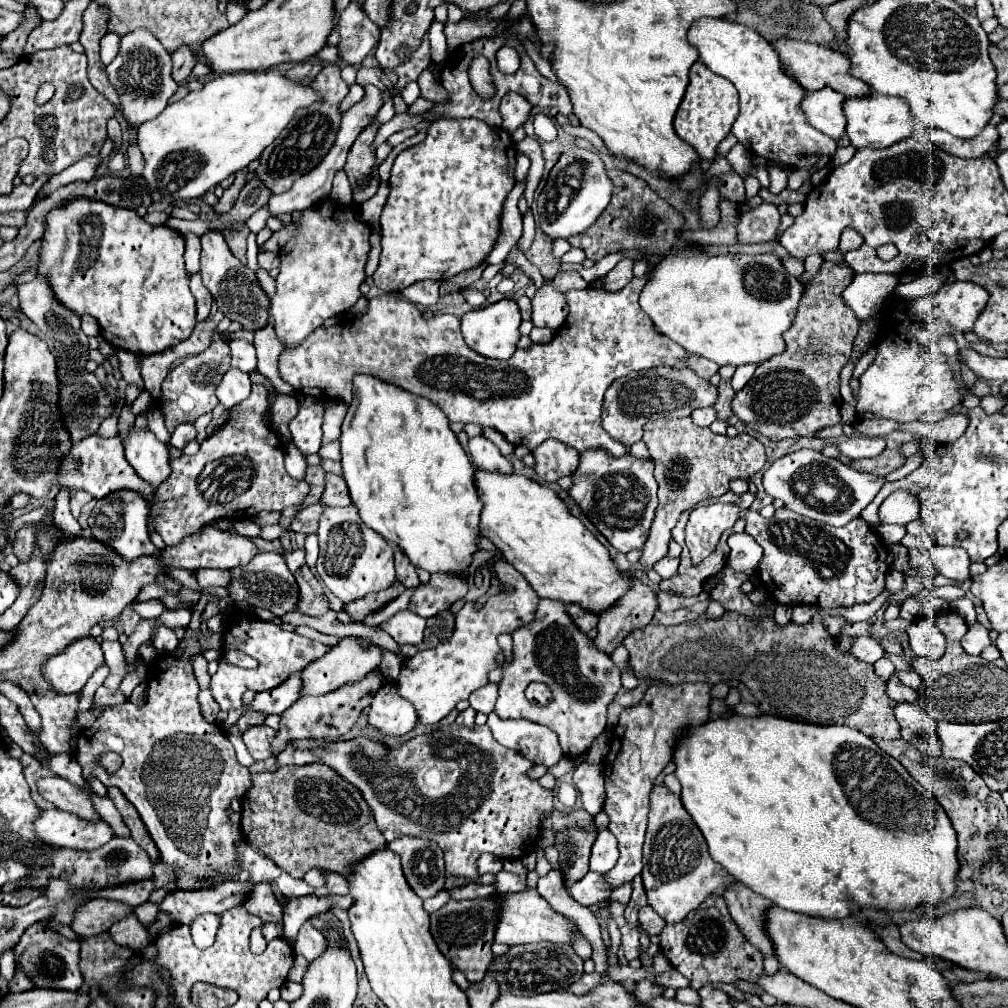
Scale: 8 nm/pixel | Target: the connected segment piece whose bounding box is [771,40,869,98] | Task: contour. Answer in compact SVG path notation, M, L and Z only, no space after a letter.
M773 40L771 46L777 50L785 72L795 82L799 82L805 90L833 88L845 98L859 98L859 96L869 94L869 86L863 84L863 80L857 80L849 74L849 58L833 48L811 44L811 42L801 42L801 40Z

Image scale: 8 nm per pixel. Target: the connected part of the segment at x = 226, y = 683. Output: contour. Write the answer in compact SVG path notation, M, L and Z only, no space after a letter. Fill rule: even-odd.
M235 608L235 612L231 612L231 616L227 616L223 628L225 628L223 648L235 646L235 648L239 648L239 650L243 650L243 652L247 652L259 660L259 668L255 668L255 670L233 668L231 664L227 664L223 660L219 662L219 670L211 676L211 694L223 712L239 710L241 708L241 696L245 690L263 692L263 690L275 688L291 672L303 670L309 662L321 658L327 652L327 648L321 642L303 638L295 632L287 632L287 630L279 628L277 624L267 624L267 622L259 622L255 618L247 618L247 616L239 614L237 608Z

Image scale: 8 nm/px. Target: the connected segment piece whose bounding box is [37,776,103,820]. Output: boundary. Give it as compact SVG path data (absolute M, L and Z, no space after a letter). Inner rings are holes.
M63 776L41 778L37 782L37 788L39 788L39 794L47 802L55 804L59 810L73 812L81 820L103 820L93 806L91 794L85 788L71 784Z

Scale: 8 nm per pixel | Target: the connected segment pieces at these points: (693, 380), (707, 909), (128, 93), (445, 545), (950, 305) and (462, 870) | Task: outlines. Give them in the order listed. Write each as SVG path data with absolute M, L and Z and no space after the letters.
M649 368L631 372L619 380L615 380L607 392L603 402L603 428L609 436L623 446L631 446L639 442L643 436L643 424L659 418L683 418L689 416L695 408L713 406L717 400L717 388L707 380L699 378L689 368Z
M707 896L695 912L689 912L681 924L665 926L659 934L661 952L685 978L691 980L691 988L699 990L703 982L737 982L737 980L755 980L763 970L763 956L759 948L747 944L747 938L741 934L739 926L729 916L727 904L719 896Z
M137 28L135 32L129 32L121 38L119 54L107 66L107 78L111 86L119 92L121 110L127 124L139 126L151 118L157 118L163 112L169 98L177 92L179 86L173 80L171 70L171 54L163 50L163 44L159 44L159 40L155 40L155 36L151 36L151 32L147 32L145 28Z
M365 374L355 376L353 378L353 400L347 408L347 416L345 416L343 426L341 426L341 464L343 464L343 478L347 482L351 500L359 508L363 522L369 528L373 528L375 532L379 532L387 542L393 542L399 548L403 548L403 552L409 556L413 566L419 566L427 572L461 572L465 568L469 568L471 556L477 550L475 542L479 538L481 500L477 496L477 488L475 488L475 482L473 482L473 466L469 468L467 454L461 448L453 430L449 428L447 414L441 408L435 408L435 404L431 404L429 400L423 400L421 396L413 396L411 392L407 392L403 388L395 388L395 384L387 384L385 380L379 380L375 376L365 376Z
M955 280L919 300L889 302L886 307L892 309L887 313L894 324L877 337L879 352L859 376L857 416L879 416L905 424L919 420L927 412L947 412L957 406L961 402L957 380L951 374L947 358L937 348L937 338L953 336L954 330L971 330L987 300L989 292L983 286Z
M449 724L449 726L441 726L437 728L435 732L431 734L423 734L423 736L415 736L407 742L403 742L401 746L397 748L387 748L385 744L381 744L379 740L373 740L373 738L367 738L367 736L359 736L359 738L353 738L353 740L341 740L341 742L331 742L331 744L325 744L321 748L311 748L311 752L327 766L331 766L335 772L339 772L347 782L351 782L355 788L359 788L359 792L363 794L363 798L367 800L369 808L373 810L373 816L375 816L375 822L379 826L379 830L383 832L385 840L391 842L395 838L401 838L401 836L421 836L421 838L429 838L429 840L435 840L443 852L445 852L445 870L453 876L465 876L465 878L471 878L471 880L479 880L479 870L477 870L477 858L485 852L493 854L493 856L499 856L499 858L523 858L527 856L533 848L535 848L535 842L537 842L537 836L541 832L541 824L543 820L555 810L553 806L553 798L555 798L555 792L553 790L547 790L539 784L539 780L533 780L529 778L529 770L535 766L531 764L531 760L527 760L525 756L519 756L519 752L515 750L509 750L505 746L501 746L489 726L473 726L473 728L465 728L465 726L457 726L457 724Z

